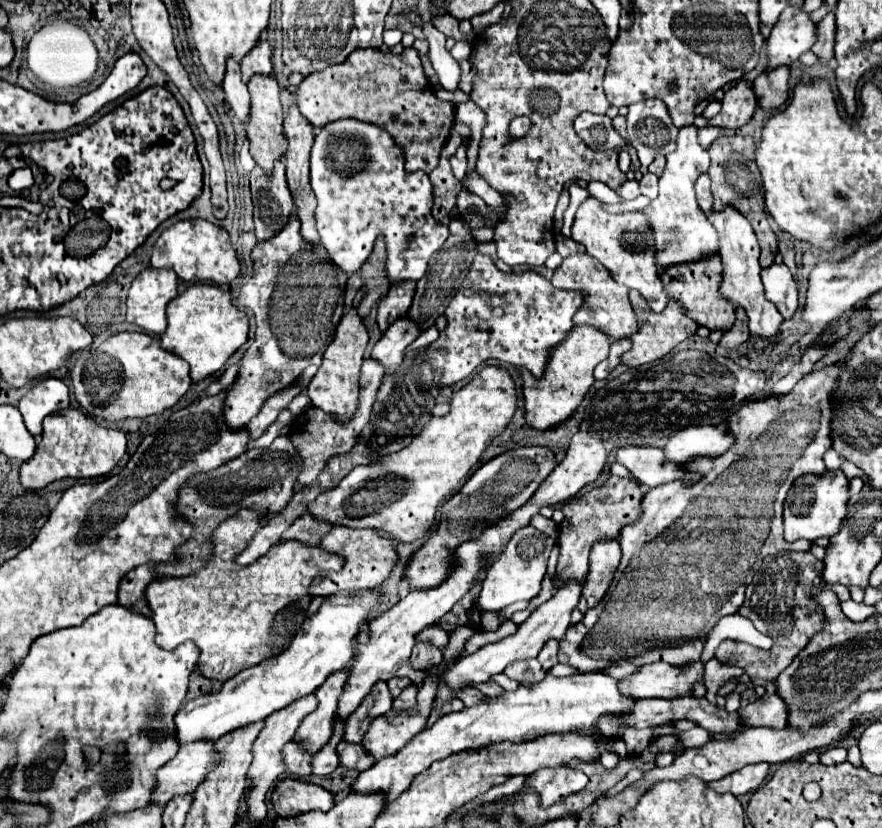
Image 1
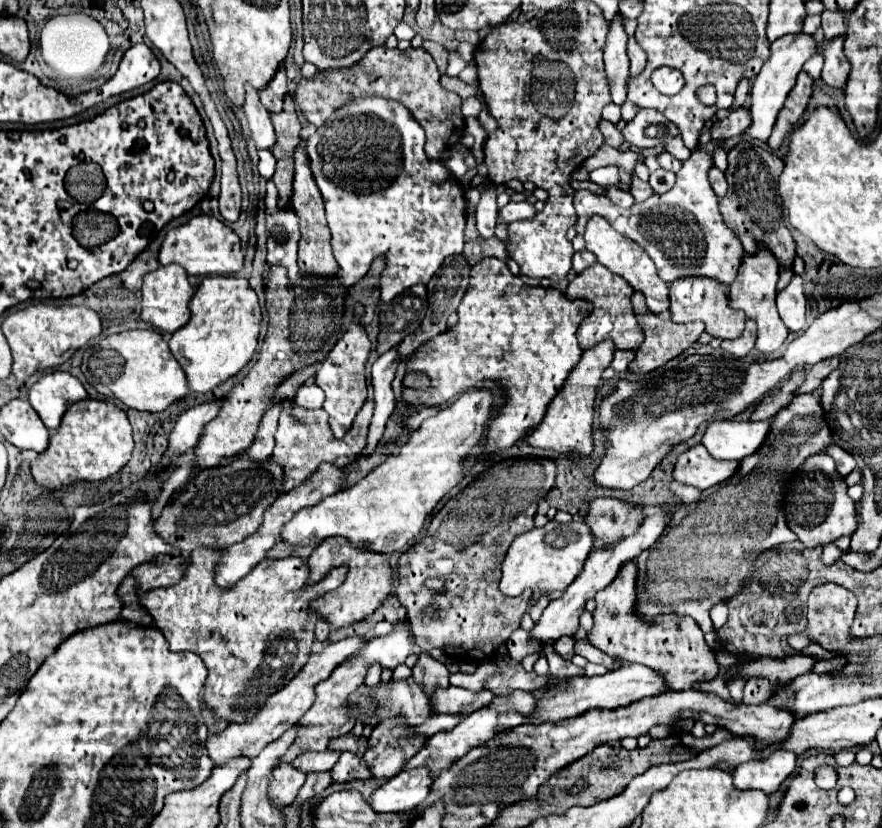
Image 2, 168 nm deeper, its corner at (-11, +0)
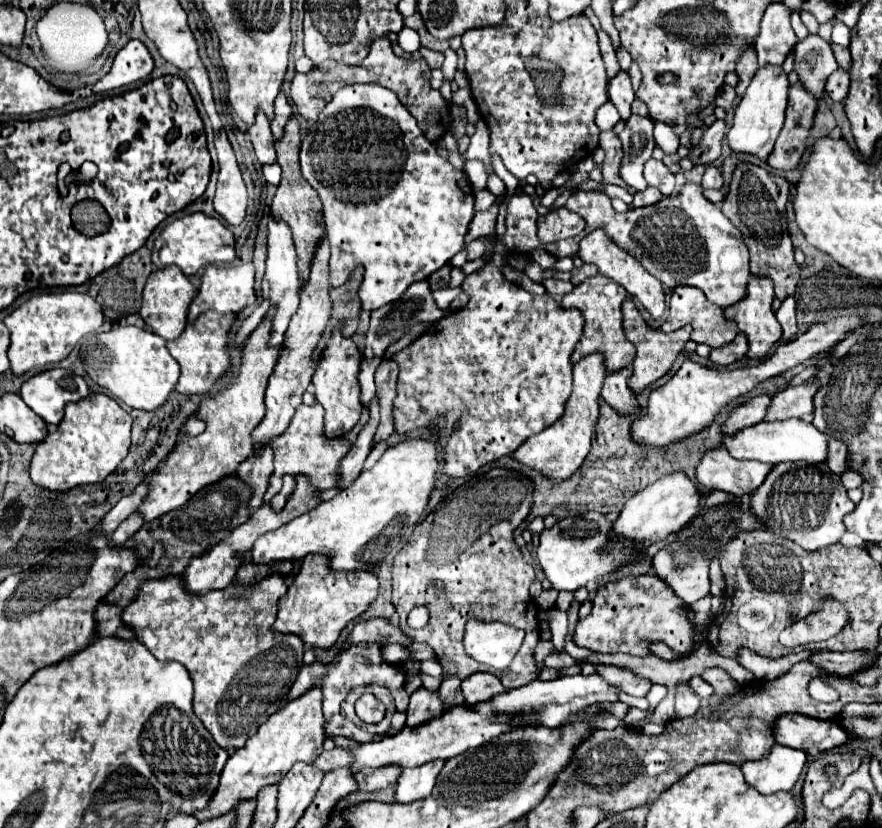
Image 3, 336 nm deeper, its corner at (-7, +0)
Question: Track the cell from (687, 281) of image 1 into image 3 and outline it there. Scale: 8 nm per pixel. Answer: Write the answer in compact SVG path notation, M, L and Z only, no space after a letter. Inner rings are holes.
M676 287L672 291L672 299L670 299L670 309L668 309L668 319L662 325L664 333L676 331L684 325L692 325L692 341L696 343L704 343L708 347L722 347L732 343L732 339L738 335L736 327L732 327L732 323L728 323L724 319L724 313L720 311L720 307L716 307L714 303L708 303L708 299L704 299L704 293L696 287Z

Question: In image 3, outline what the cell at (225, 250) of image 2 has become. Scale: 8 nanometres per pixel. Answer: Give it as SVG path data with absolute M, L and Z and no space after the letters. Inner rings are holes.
M192 213L172 221L156 239L154 251L152 251L152 263L156 265L156 269L176 265L188 277L206 265L232 263L234 259L236 259L234 235L216 217L210 217L206 213Z

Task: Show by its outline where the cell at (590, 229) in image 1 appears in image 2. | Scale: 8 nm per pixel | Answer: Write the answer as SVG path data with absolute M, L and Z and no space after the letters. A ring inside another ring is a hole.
M594 215L588 225L586 225L586 231L584 231L584 241L586 241L586 249L592 251L598 261L608 267L612 273L616 275L622 275L634 291L640 291L644 293L646 297L646 305L652 313L660 315L660 313L666 313L668 311L668 285L658 277L656 273L656 267L652 263L652 259L648 257L648 253L644 253L642 247L638 247L636 241L632 239L626 239L624 235L620 235L616 229L612 229L612 225L600 217L600 215Z

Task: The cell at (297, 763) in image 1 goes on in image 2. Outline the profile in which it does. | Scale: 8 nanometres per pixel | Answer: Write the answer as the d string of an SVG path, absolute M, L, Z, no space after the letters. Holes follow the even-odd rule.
M280 763L274 771L270 797L276 807L290 805L306 781L306 773L296 769L292 763Z

